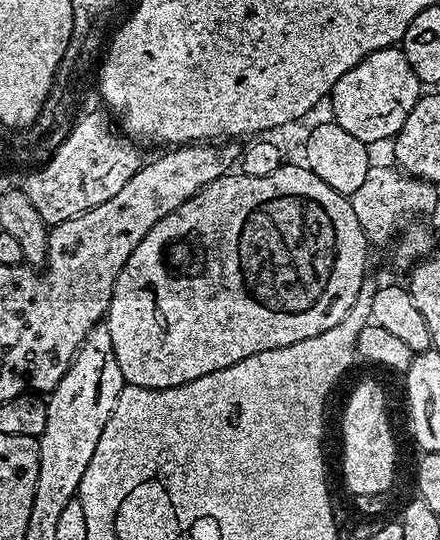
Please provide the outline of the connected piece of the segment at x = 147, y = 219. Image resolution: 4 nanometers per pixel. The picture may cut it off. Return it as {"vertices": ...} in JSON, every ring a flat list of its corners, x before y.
{"vertices":[[196,143,180,145,160,152,163,154,156,161,148,160,142,165,137,171,137,175,133,175,133,179,129,179,129,183,125,183,125,187,121,187,121,191,117,191,117,195,113,195,113,199,105,199,105,203,101,203,65,223,50,226,47,235,47,263,42,266,41,271,49,271,50,267,57,269,57,271,51,271,51,275,55,275,55,277,57,275,59,277,61,275,81,275,87,279,85,267,93,267,91,283,97,283,97,287,107,287,109,283,115,283,115,279,117,275,121,275,129,255,133,255,137,243,141,243,141,239,145,239,145,235,149,235,151,228,161,219,165,219,165,215,177,211,177,207,181,207,181,203,185,203,193,195,200,193,209,183,213,183,218,177,228,176,230,169,227,168,230,165,232,168,238,162,240,152,240,146,235,143]]}

